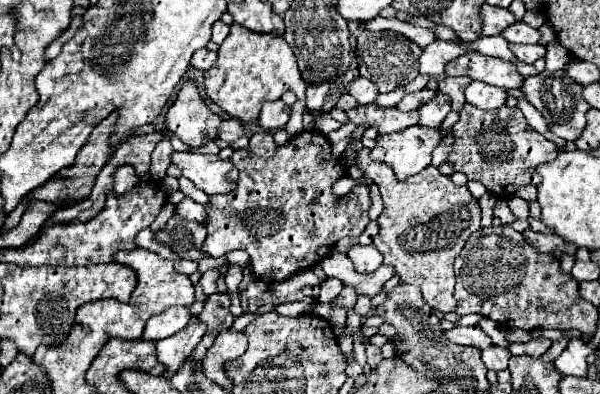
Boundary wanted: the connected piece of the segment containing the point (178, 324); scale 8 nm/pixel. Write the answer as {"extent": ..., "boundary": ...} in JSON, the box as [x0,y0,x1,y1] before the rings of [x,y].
{"extent":[143,307,191,341],"boundary":[[[167,307],[163,313],[153,315],[147,321],[143,337],[153,339],[153,341],[171,337],[171,335],[175,335],[177,331],[181,331],[189,323],[189,319],[191,319],[189,315],[191,315],[189,307]]]}

